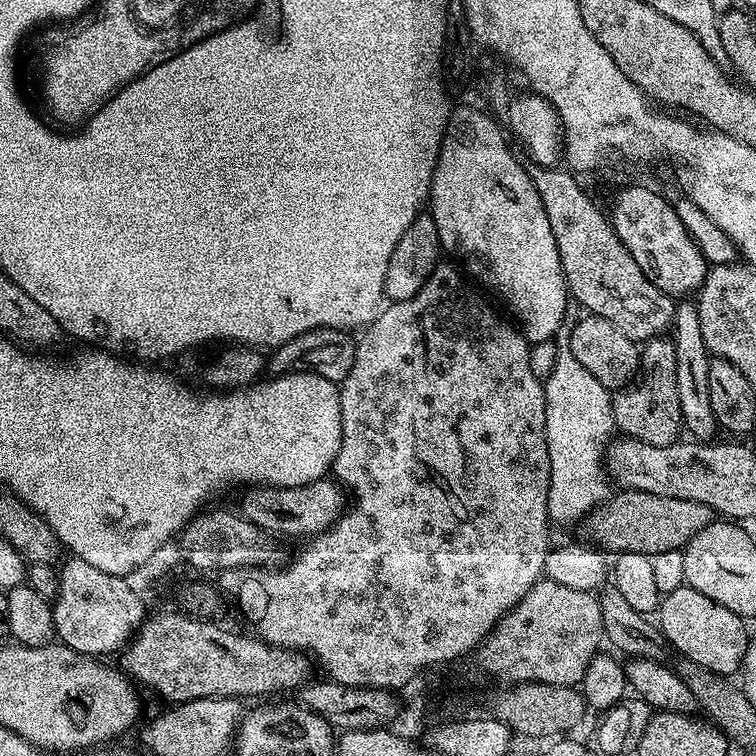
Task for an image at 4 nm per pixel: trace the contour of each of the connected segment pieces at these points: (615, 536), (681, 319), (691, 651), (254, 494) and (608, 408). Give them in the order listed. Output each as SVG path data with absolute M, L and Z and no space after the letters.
M622 490L613 495L591 517L592 536L601 549L612 554L641 552L653 556L662 550L683 549L706 525L713 523L714 513L702 502L690 502L682 498L666 498L658 494L646 494Z
M680 302L676 304L676 313L672 319L672 328L670 339L674 346L674 358L676 359L676 381L678 382L678 406L682 410L682 418L684 419L683 427L686 429L689 437L695 438L700 442L708 442L713 439L712 436L718 432L718 425L714 418L714 410L710 410L710 345L702 338L702 326L700 325L700 310L695 303L684 304L688 302Z
M685 586L663 597L659 616L658 628L663 639L671 647L673 644L681 657L727 678L732 676L731 672L741 671L750 633L744 629L745 621L738 614L726 610L726 606L718 606L718 602L706 598L706 594L698 594L698 590Z
M335 479L315 480L293 488L273 488L252 486L240 500L239 511L244 519L263 528L265 533L281 532L284 536L304 536L311 538L325 532L340 515L346 504L346 492Z
M567 350L557 354L556 365L549 370L543 386L546 398L544 437L550 462L548 514L553 521L580 520L584 515L595 513L610 496L606 445L613 439L612 432L616 428L614 396Z

